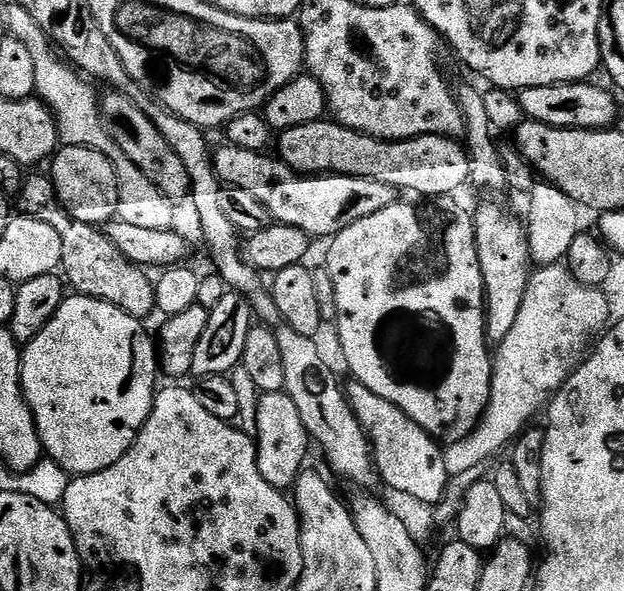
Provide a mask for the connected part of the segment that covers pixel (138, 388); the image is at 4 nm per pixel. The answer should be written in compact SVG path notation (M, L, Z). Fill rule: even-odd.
M77 293L71 294L60 305L60 309L56 309L56 317L52 317L52 321L48 321L48 325L44 325L44 329L40 329L37 337L25 344L22 351L22 393L25 395L27 403L30 404L31 413L34 414L34 423L38 427L43 452L74 477L100 473L104 469L116 465L116 461L120 461L120 457L124 457L124 453L128 453L132 444L137 441L139 431L146 424L146 419L150 415L151 409L154 408L156 394L154 378L157 375L160 375L160 359L156 354L156 343L151 332L146 330L143 320L130 316L117 305L106 303L104 300L93 299Z

